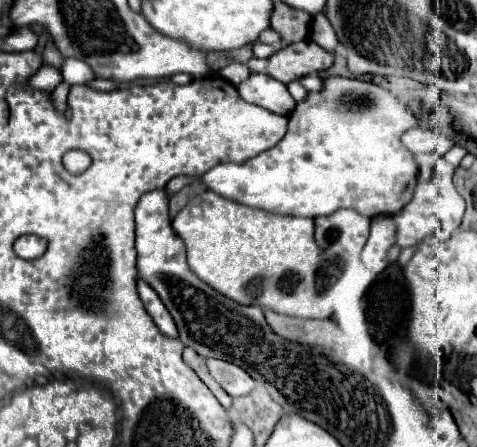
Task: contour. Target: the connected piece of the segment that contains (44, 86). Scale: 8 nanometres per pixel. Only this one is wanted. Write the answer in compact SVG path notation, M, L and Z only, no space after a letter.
M41 66L29 80L27 86L33 90L41 90L41 92L53 92L55 86L61 82L61 72L57 68L51 66Z

